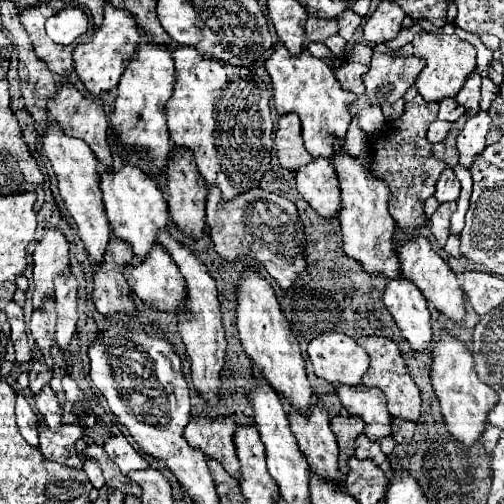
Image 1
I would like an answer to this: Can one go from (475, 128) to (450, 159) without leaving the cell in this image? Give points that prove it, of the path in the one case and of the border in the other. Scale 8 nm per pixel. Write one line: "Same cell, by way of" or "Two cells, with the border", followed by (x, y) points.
Two cells, with the border (458, 163), (459, 153), (456, 147), (457, 138), (459, 137), (459, 134), (462, 132), (462, 129), (465, 127), (466, 115)

